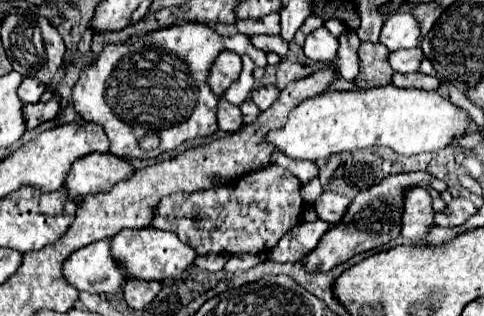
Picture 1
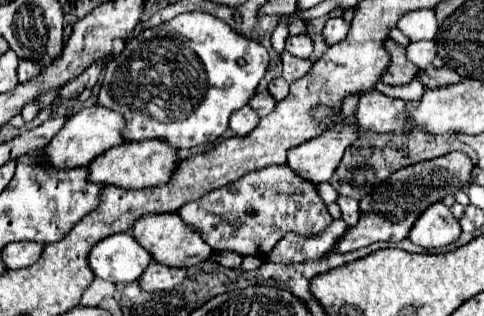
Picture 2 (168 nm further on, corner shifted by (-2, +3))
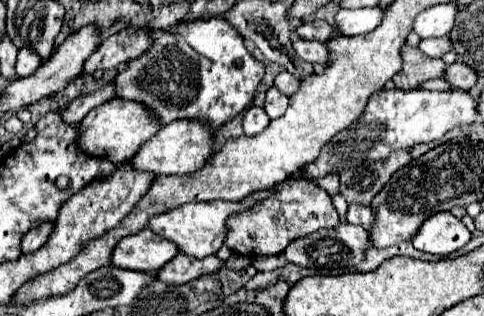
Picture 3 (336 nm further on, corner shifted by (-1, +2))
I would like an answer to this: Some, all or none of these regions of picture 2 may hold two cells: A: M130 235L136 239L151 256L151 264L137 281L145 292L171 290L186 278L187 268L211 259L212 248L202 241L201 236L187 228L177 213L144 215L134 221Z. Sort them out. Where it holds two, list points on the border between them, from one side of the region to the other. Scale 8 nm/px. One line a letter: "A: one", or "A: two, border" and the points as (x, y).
A: two, border (152, 261), (169, 267), (184, 267), (186, 269)

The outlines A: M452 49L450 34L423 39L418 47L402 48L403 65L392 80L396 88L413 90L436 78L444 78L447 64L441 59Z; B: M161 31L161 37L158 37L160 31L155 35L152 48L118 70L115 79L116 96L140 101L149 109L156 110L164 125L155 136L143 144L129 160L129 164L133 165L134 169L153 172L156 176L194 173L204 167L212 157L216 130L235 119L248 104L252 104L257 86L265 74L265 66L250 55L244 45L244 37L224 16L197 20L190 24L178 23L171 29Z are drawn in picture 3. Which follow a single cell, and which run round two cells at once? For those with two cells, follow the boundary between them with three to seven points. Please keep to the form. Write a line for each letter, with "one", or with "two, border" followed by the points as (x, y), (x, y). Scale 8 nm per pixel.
A: two, border (417, 48), (429, 56), (440, 58)
B: two, border (164, 126), (172, 120), (192, 117), (199, 118), (215, 130)

